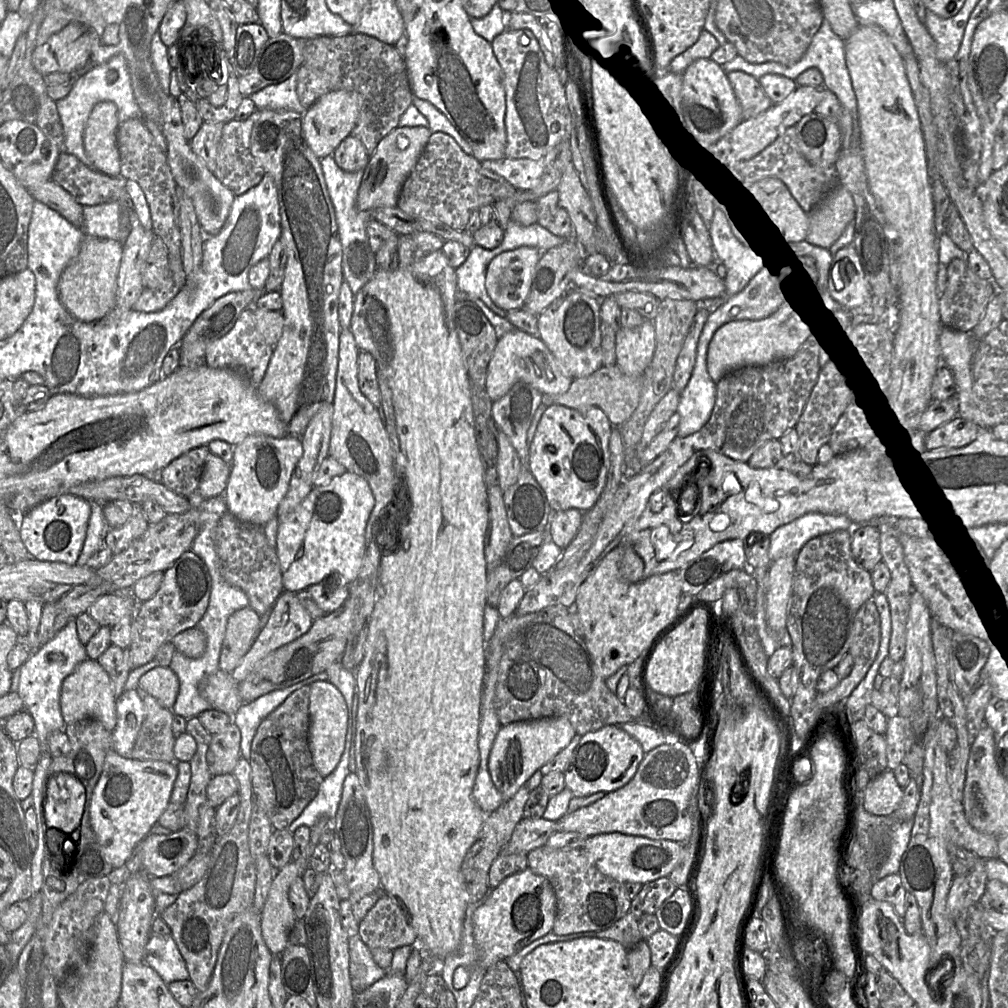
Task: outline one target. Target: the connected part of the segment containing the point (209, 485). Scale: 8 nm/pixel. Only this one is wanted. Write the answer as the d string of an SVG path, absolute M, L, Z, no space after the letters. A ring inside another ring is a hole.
M211 453L208 455L197 492L203 498L224 494L231 471L231 464Z

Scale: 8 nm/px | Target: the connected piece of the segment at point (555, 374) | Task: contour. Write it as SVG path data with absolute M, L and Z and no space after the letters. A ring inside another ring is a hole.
M514 329L498 339L488 364L485 389L492 402L502 398L517 381L531 384L543 395L560 395L569 389L573 379L561 367L539 336Z

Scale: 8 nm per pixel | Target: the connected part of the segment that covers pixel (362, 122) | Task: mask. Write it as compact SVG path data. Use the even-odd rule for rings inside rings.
M352 33L342 36L321 36L301 41L304 63L308 67L320 70L330 78L330 90L353 91L359 96L359 116L351 132L351 136L358 138L364 145L366 152L371 157L379 142L398 127L401 116L412 104L411 91L407 68L404 57L395 46L365 34Z

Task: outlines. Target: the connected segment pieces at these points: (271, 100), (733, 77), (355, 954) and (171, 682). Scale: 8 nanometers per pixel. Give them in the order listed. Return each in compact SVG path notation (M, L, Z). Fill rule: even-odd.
M296 72L282 83L267 86L260 91L250 95L250 99L255 103L256 110L291 110L300 114L305 113L297 93Z
M732 71L727 76L741 106L743 120L748 120L773 105L759 80L753 76L743 71Z
M359 935L349 938L349 954L349 973L354 994L387 976L388 969L383 969L377 965L370 949Z
M156 667L141 676L139 687L153 696L160 706L172 709L180 685L176 673L168 667Z

